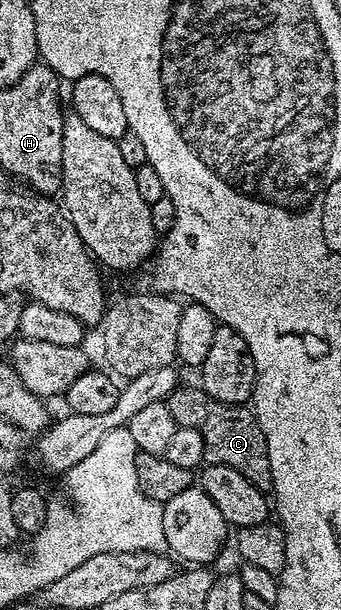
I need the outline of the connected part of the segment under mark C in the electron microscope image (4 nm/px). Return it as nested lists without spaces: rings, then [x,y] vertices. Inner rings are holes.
[[[181,384],[168,396],[166,403],[177,425],[194,427],[194,431],[202,435],[207,464],[234,467],[234,471],[246,475],[246,479],[250,479],[254,487],[271,490],[270,455],[266,439],[262,435],[262,427],[256,422],[255,412],[242,405],[218,403],[210,395],[206,395],[204,389],[192,385]]]

